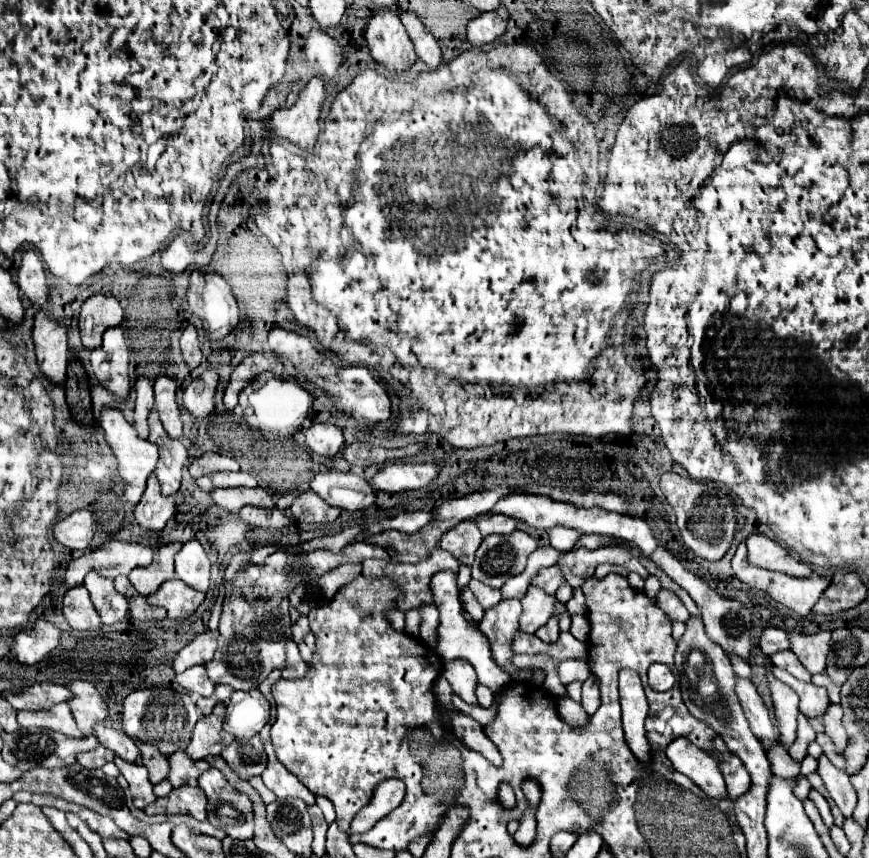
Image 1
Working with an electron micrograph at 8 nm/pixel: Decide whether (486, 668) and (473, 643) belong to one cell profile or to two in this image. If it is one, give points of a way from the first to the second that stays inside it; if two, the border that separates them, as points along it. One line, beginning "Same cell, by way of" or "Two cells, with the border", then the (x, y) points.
Same cell, by way of (478, 656)

